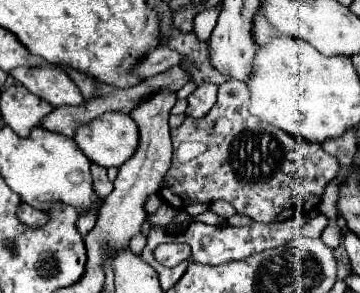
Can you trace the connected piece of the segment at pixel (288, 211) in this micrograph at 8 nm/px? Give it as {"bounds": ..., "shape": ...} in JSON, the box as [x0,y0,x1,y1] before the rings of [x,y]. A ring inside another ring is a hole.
{"bounds":[159,80,339,224],"shape":[[[227,80],[219,86],[217,102],[205,118],[185,118],[179,128],[171,130],[173,160],[159,188],[159,196],[163,196],[169,206],[181,210],[189,204],[213,202],[221,196],[235,206],[239,214],[255,222],[271,224],[297,214],[307,216],[321,204],[325,186],[339,170],[337,158],[323,152],[321,146],[313,144],[311,148],[297,144],[293,136],[249,114],[247,106],[247,86]]]}

